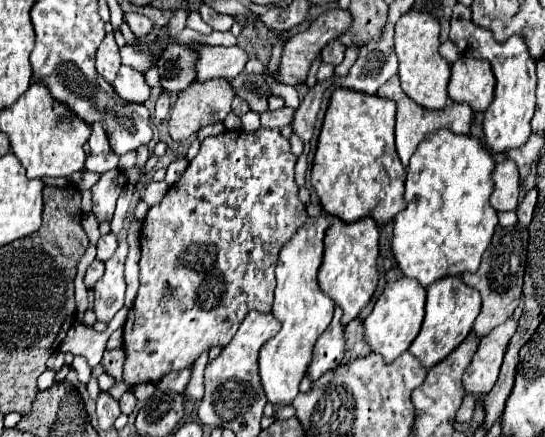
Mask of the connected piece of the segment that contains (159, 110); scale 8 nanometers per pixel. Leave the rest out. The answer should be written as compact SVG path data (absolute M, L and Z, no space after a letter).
M163 93L163 95L157 99L157 103L155 103L155 119L167 119L167 117L169 117L169 109L171 109L171 105L169 105L169 95Z

